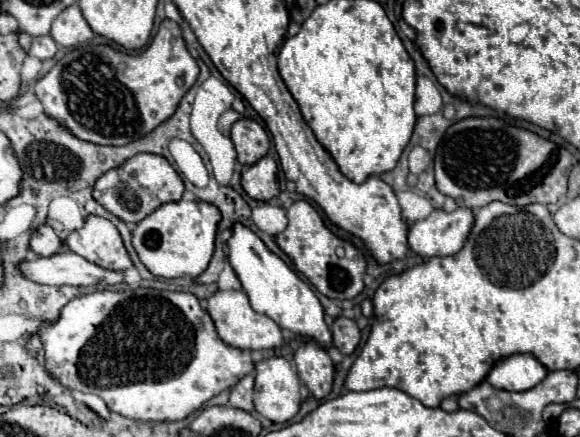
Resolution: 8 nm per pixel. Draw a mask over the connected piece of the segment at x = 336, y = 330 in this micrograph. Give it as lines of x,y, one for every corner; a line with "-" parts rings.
338,317
332,325
332,341
334,347
342,353
342,355
350,355
354,353
354,349
360,343
360,329
352,319
346,317

